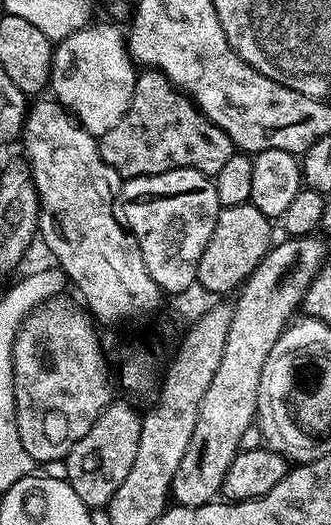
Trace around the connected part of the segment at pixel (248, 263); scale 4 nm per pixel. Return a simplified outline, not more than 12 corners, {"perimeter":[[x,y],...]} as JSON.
{"perimeter":[[250,202],[222,208],[198,286],[238,292],[271,250],[272,220]]}

